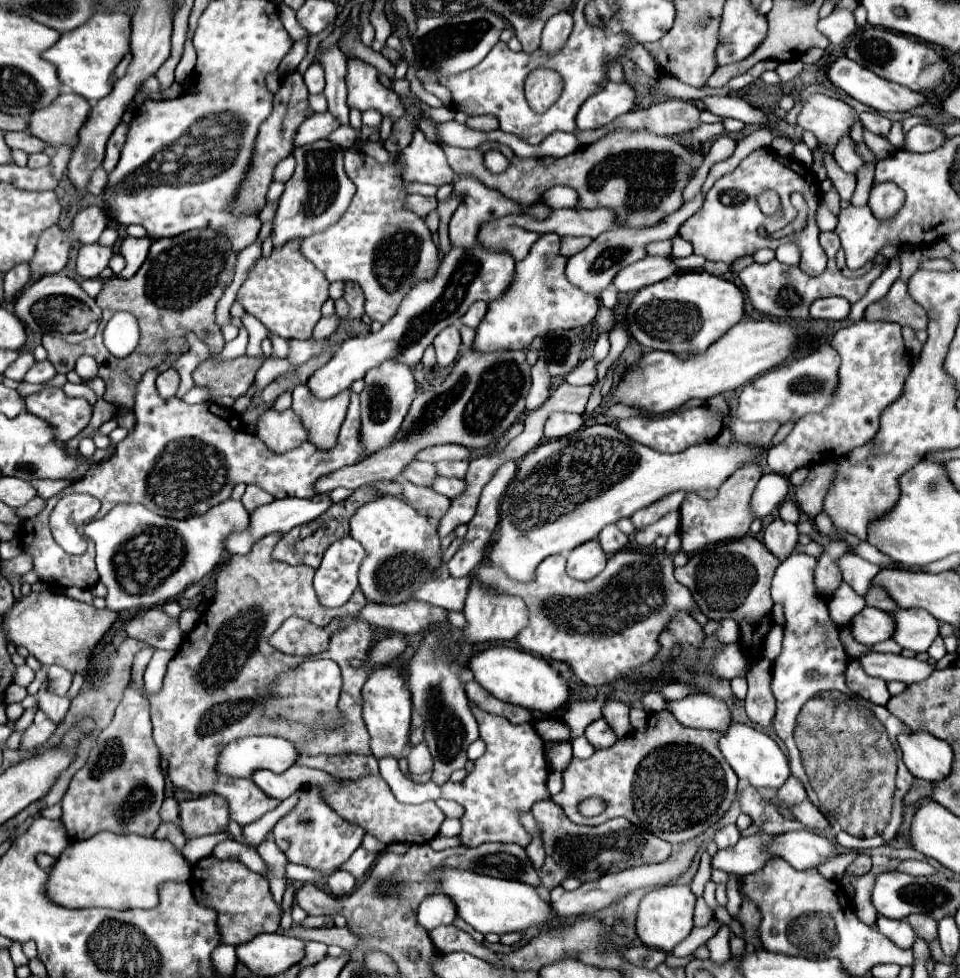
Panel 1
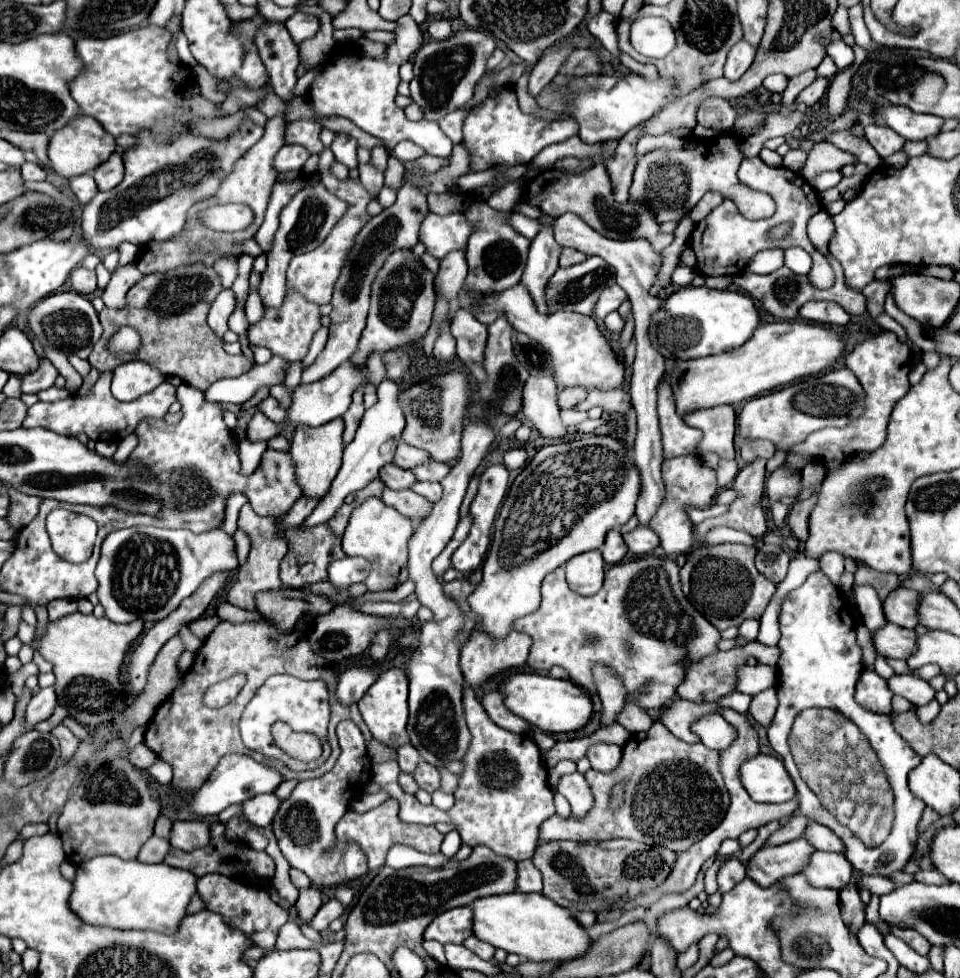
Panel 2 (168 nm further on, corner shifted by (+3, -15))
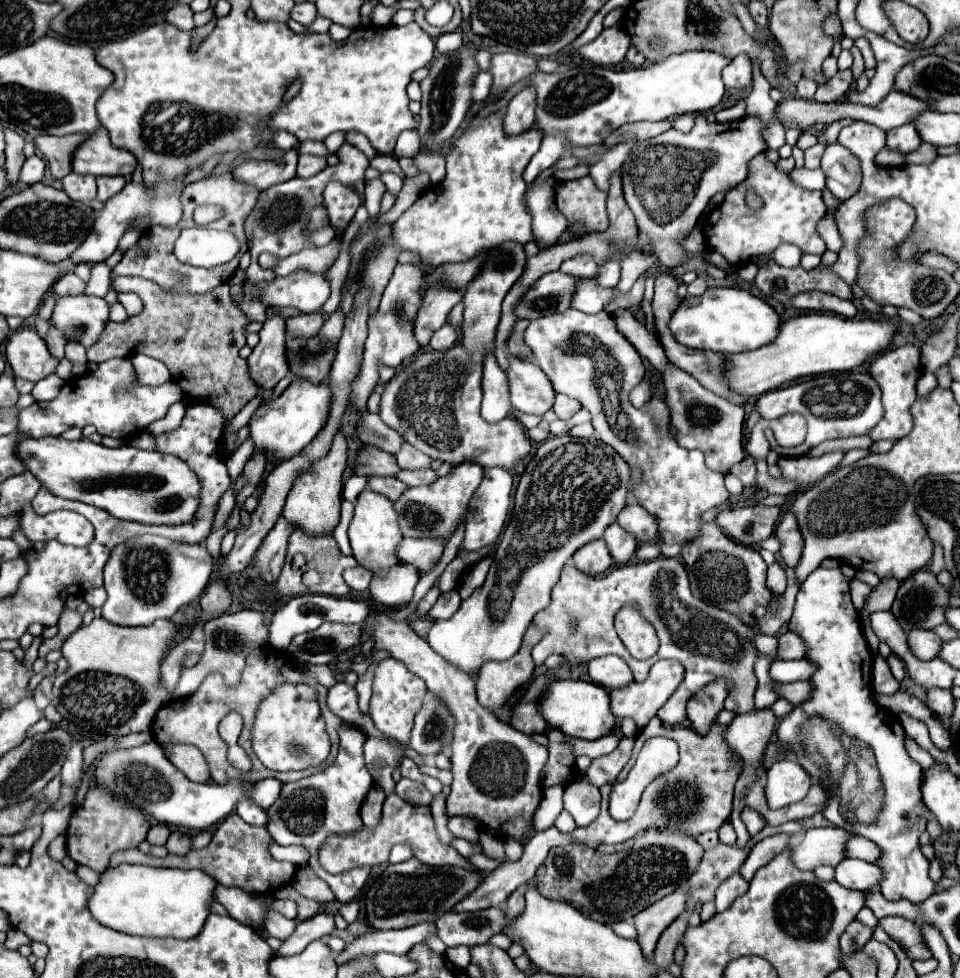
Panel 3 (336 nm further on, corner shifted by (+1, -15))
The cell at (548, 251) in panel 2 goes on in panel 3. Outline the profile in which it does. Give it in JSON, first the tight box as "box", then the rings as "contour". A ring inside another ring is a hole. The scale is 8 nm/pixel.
{"box":[526,176,566,248],"contour":[[[550,176],[542,184],[528,186],[526,190],[526,208],[532,216],[532,232],[540,248],[548,248],[558,242],[560,234],[566,230],[566,218],[558,212],[554,204],[554,188],[558,180]]]}

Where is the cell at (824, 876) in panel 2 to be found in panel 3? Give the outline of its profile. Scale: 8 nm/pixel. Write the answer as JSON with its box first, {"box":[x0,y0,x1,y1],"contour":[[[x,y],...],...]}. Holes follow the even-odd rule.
{"box":[836,858,882,890],"contour":[[[846,858],[836,866],[836,882],[850,890],[872,890],[882,882],[882,870],[878,864],[870,864],[864,860]]]}

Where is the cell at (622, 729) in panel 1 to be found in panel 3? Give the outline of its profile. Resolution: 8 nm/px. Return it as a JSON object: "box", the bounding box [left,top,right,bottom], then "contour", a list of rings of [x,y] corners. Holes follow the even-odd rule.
{"box":[588,656,634,688],"contour":[[[602,656],[588,662],[588,674],[592,682],[602,684],[604,688],[622,688],[628,686],[634,678],[628,664],[618,656]]]}

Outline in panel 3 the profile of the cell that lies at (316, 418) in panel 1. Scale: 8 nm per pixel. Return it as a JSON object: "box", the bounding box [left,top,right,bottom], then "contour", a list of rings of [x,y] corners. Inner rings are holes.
{"box":[282,432,346,534],"contour":[[[338,432],[328,456],[316,460],[310,470],[306,470],[292,486],[282,516],[304,530],[306,534],[332,534],[340,522],[340,496],[342,496],[342,472],[346,468],[346,440],[344,434]]]}

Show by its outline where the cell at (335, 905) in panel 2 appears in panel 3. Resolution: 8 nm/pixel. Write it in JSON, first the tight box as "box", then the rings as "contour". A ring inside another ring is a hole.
{"box":[278,912,334,956],"contour":[[[320,912],[320,914],[312,916],[310,920],[298,922],[290,940],[282,942],[278,956],[294,956],[300,950],[304,950],[310,942],[314,942],[322,936],[328,936],[332,930],[334,930],[334,916],[326,914],[326,912]]]}

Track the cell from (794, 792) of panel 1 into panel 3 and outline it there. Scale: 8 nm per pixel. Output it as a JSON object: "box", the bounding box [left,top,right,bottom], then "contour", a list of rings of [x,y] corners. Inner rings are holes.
{"box":[740,834,792,882],"contour":[[[776,834],[776,836],[768,836],[768,838],[760,840],[760,842],[752,848],[752,852],[748,854],[746,862],[742,864],[740,876],[750,882],[752,876],[754,876],[754,872],[756,872],[758,868],[766,866],[766,864],[768,864],[776,854],[780,854],[790,842],[792,842],[792,838],[790,838],[788,834]]]}

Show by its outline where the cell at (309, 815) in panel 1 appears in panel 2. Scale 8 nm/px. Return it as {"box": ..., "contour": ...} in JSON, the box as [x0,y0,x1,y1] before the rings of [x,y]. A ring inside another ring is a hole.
{"box":[272,720,372,886],"contour":[[[342,720],[336,728],[338,742],[342,748],[336,766],[320,778],[304,780],[296,786],[292,796],[282,802],[280,812],[272,822],[274,836],[278,838],[278,846],[288,860],[288,864],[296,870],[302,870],[312,884],[334,886],[340,882],[354,880],[368,872],[368,862],[364,860],[364,852],[360,852],[358,844],[340,844],[334,834],[336,822],[348,810],[348,800],[364,788],[370,778],[372,762],[366,754],[364,736],[352,720]]]}

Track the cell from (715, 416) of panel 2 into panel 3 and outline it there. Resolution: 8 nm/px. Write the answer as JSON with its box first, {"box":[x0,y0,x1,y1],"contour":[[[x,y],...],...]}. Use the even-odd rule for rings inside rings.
{"box":[614,310,744,474],"contour":[[[616,310],[614,314],[616,326],[618,330],[634,344],[634,348],[642,354],[642,358],[646,358],[662,376],[662,384],[664,384],[664,400],[670,408],[670,416],[672,416],[672,424],[674,428],[678,428],[678,444],[682,448],[698,448],[704,452],[706,456],[706,464],[716,470],[726,474],[730,470],[730,466],[738,464],[740,460],[744,460],[744,446],[742,446],[742,424],[744,424],[744,408],[736,406],[732,402],[728,402],[726,398],[716,396],[714,392],[706,390],[698,380],[694,380],[690,374],[682,372],[680,368],[676,368],[674,364],[668,362],[662,344],[656,340],[654,334],[650,334],[646,330],[646,326],[642,326],[640,322],[634,320],[634,316],[628,310]]]}

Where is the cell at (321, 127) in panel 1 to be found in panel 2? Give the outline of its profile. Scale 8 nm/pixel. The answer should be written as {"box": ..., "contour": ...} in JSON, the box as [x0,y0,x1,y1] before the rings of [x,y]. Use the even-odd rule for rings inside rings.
{"box":[274,144,310,174],"contour":[[[286,144],[276,154],[274,168],[278,170],[278,174],[282,174],[284,170],[302,170],[304,162],[308,160],[308,156],[310,156],[310,152],[304,146],[300,146],[300,144]]]}

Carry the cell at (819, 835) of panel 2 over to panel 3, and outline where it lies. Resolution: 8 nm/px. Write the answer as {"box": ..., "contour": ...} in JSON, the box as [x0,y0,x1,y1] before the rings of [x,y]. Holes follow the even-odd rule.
{"box":[846,836,882,862],"contour":[[[854,836],[848,840],[846,844],[846,854],[848,858],[858,858],[858,860],[866,860],[866,862],[876,862],[880,860],[880,854],[882,850],[870,842],[868,838],[862,838],[862,836]]]}

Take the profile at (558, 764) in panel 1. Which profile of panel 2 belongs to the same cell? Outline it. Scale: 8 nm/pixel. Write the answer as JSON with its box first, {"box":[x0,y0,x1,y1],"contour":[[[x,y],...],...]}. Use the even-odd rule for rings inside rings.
{"box":[556,772,592,818],"contour":[[[580,772],[562,776],[560,782],[556,784],[556,790],[570,802],[572,816],[582,818],[592,808],[590,786],[588,786],[588,782],[584,780],[584,776]]]}

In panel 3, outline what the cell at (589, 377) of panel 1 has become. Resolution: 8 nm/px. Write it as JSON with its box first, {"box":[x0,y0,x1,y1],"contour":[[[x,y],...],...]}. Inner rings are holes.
{"box":[552,394,582,420],"contour":[[[558,394],[556,400],[554,400],[554,404],[552,404],[552,410],[554,410],[554,414],[556,414],[560,420],[572,418],[580,408],[582,408],[582,406],[580,406],[576,400],[570,400],[570,398],[564,396],[564,394]]]}

